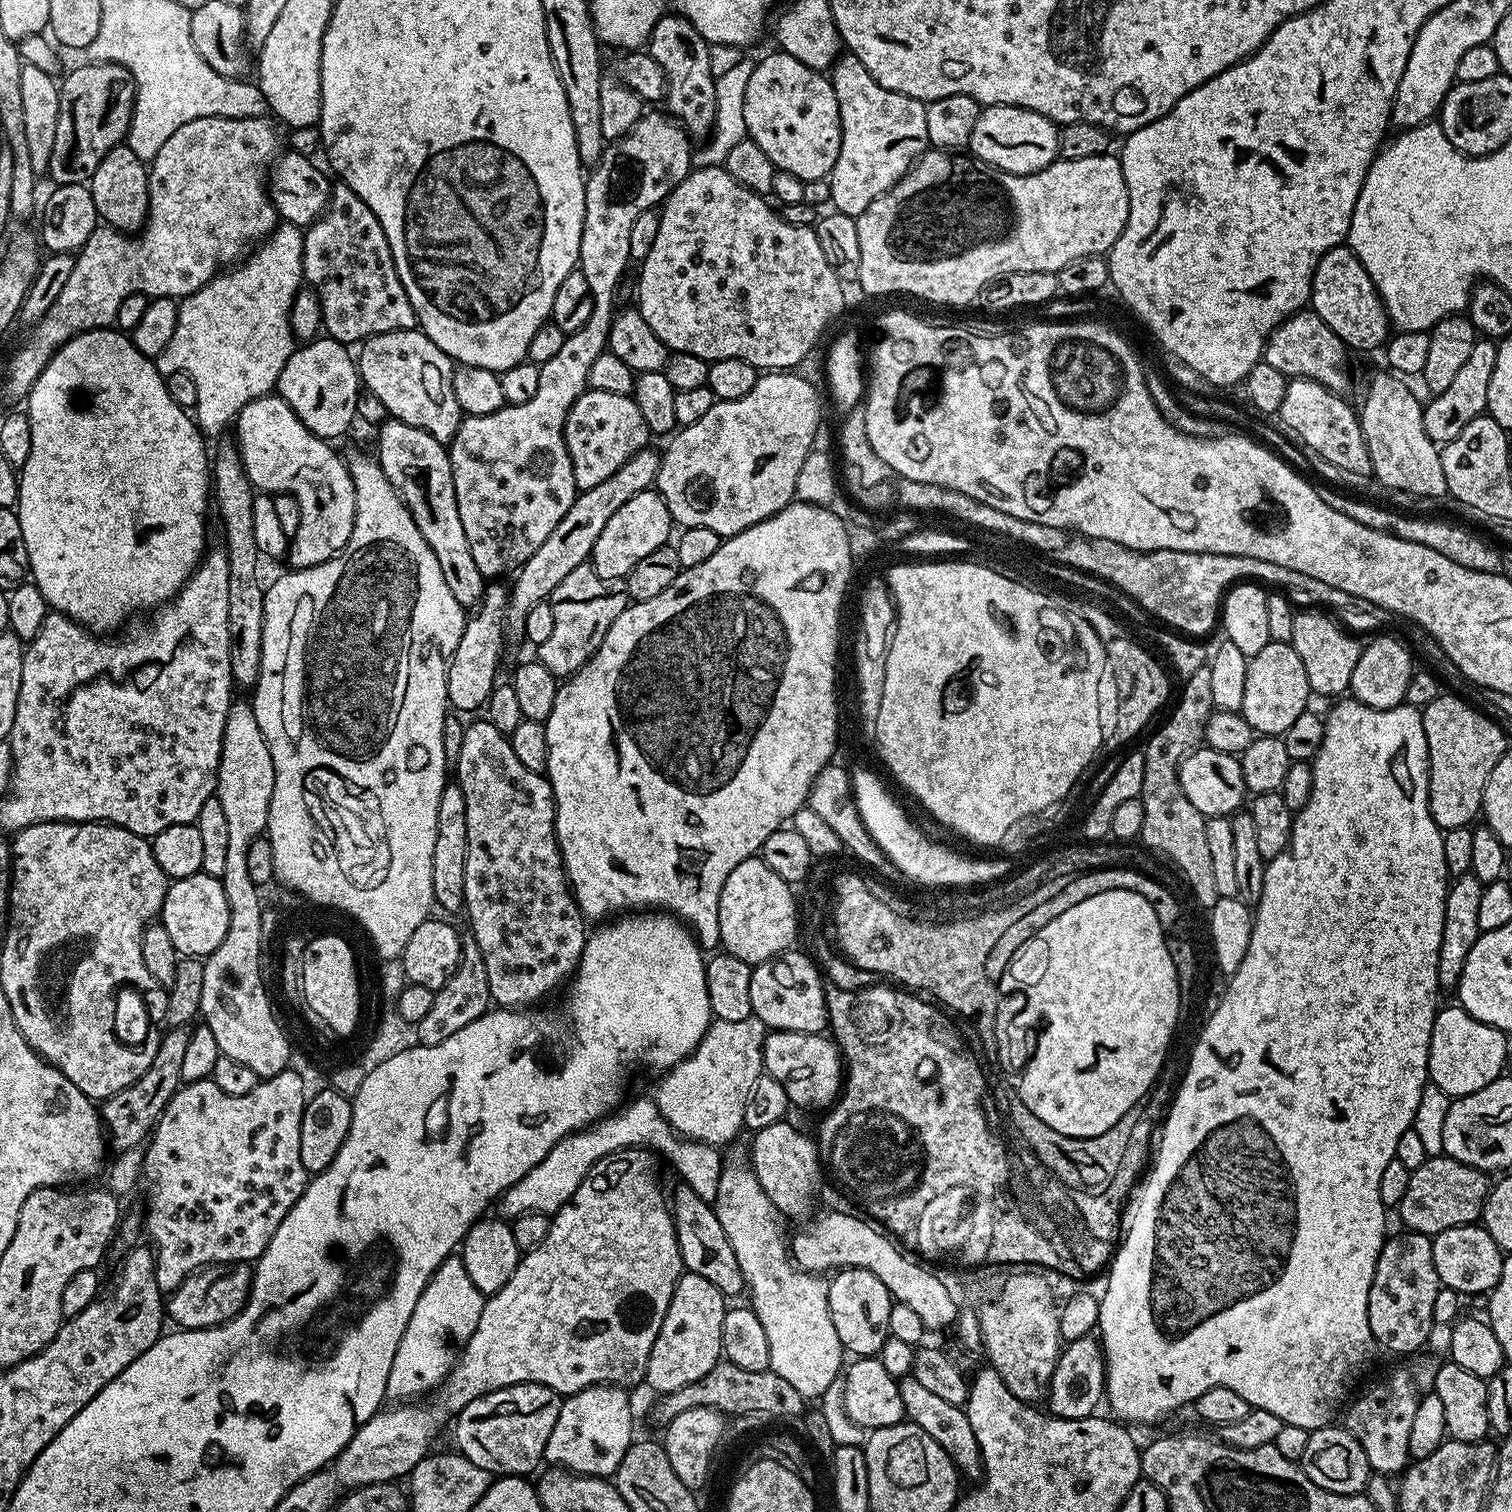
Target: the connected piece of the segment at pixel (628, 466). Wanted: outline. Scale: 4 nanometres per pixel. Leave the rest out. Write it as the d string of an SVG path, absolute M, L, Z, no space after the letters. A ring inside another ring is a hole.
M645 446L638 450L628 461L606 482L598 482L598 486L590 486L590 490L580 492L575 502L566 510L566 518L554 526L550 538L534 550L534 554L515 573L514 586L511 585L508 604L505 608L505 639L509 642L524 640L524 627L526 614L530 614L530 606L538 606L538 602L548 600L552 591L570 574L570 570L578 570L578 566L589 563L594 542L598 542L598 534L602 534L606 522L616 513L621 506L626 506L634 494L649 491L656 483L656 475L660 469L661 453L655 452L652 446Z

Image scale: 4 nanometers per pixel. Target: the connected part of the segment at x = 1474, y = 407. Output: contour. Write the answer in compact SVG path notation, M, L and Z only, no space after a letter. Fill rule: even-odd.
M1477 339L1474 350L1470 350L1466 363L1459 368L1454 382L1450 382L1450 387L1435 393L1431 397L1432 401L1423 405L1422 424L1435 445L1443 446L1454 442L1454 438L1458 438L1458 434L1462 434L1462 430L1466 430L1466 426L1474 422L1474 418L1485 415L1488 406L1486 394L1490 391L1490 377L1494 375L1496 345L1495 339Z

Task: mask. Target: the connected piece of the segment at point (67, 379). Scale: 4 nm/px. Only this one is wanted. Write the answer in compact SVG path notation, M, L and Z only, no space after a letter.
M115 327L95 328L89 332L78 334L73 340L67 340L59 350L54 354L54 358L50 358L50 362L46 366L46 370L42 370L42 374L38 374L38 378L34 382L34 386L28 392L26 397L26 415L30 422L30 458L26 458L23 468L19 469L18 479L20 482L20 497L16 499L16 507L14 509L18 522L22 522L22 538L26 542L26 554L28 555L28 571L30 573L31 583L38 586L38 590L42 590L42 598L46 598L49 609L53 612L60 612L63 616L69 616L78 624L83 624L89 632L97 634L112 634L117 631L116 627L123 622L127 616L132 616L135 612L144 612L147 608L151 610L159 609L168 603L174 596L180 595L180 589L192 576L197 568L201 567L206 545L204 545L204 515L207 514L208 508L210 512L210 456L204 453L205 437L202 435L201 429L198 427L195 419L185 409L178 406L178 402L174 402L174 398L170 398L170 394L166 390L166 382L164 376L156 368L155 363L149 357L143 356L137 348L132 345L131 339L125 333L117 330Z

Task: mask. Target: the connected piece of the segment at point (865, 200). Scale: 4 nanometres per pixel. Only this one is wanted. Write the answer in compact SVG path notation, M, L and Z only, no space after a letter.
M851 54L841 55L832 65L830 79L840 103L842 134L838 162L834 162L830 177L830 204L835 211L857 217L870 202L907 176L912 165L929 151L926 104L901 92L886 90L862 66L860 59Z

